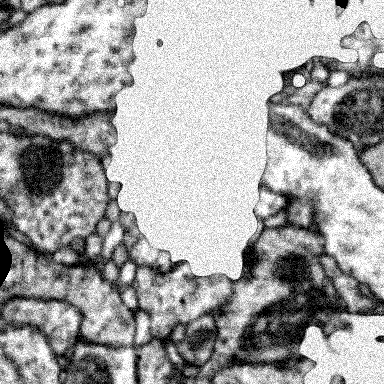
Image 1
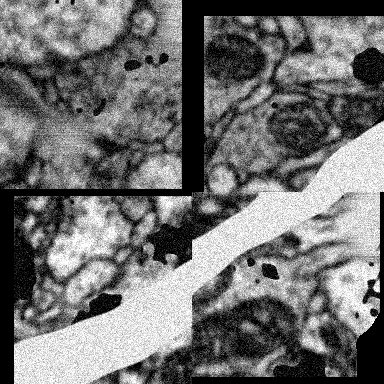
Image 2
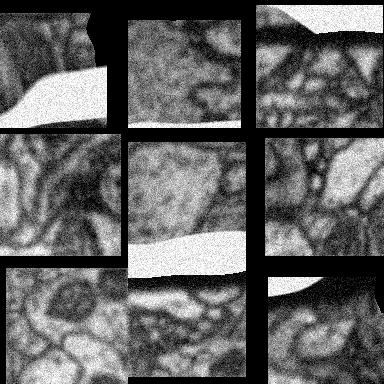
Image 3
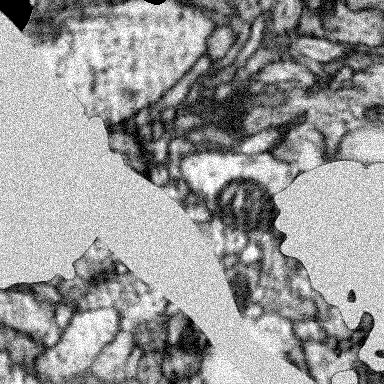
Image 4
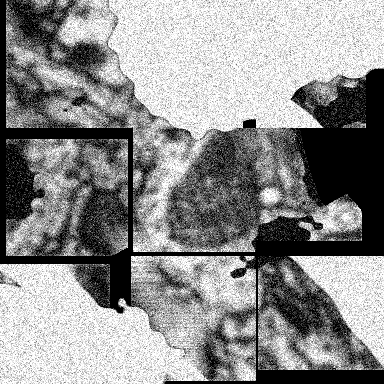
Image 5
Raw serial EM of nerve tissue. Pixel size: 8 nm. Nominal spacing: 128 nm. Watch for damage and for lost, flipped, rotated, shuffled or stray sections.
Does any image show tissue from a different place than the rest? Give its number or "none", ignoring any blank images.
none

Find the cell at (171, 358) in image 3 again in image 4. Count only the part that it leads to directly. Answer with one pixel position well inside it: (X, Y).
(250, 255)

